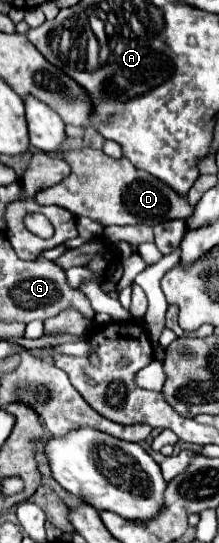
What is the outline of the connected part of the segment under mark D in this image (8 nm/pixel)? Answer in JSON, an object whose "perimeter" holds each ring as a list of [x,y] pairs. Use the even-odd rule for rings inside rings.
{"perimeter":[[[64,149],[64,161],[70,165],[70,175],[56,187],[44,189],[36,195],[40,205],[62,205],[76,217],[90,217],[100,225],[156,225],[168,219],[186,219],[192,213],[184,195],[166,187],[160,179],[146,171],[138,171],[130,161],[112,159],[98,149]]]}

